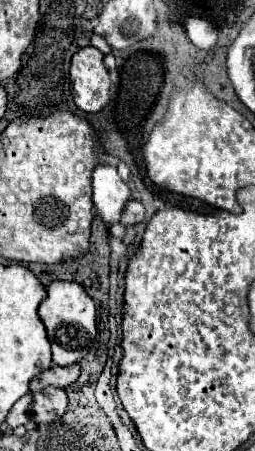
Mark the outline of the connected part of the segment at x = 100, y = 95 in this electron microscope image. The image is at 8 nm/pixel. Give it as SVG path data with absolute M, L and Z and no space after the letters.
M95 47L79 49L71 59L73 101L81 111L97 113L111 99L111 79L103 65L103 53Z

